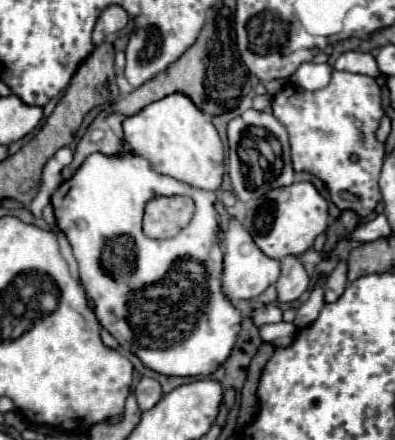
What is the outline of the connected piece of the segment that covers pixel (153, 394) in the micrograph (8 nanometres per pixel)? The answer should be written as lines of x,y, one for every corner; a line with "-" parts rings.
142,377
140,383
136,385
134,389
134,395
138,399
138,405
142,411
148,411
152,409
160,397
162,397
162,389
160,389
160,383
156,379
150,379
150,377

